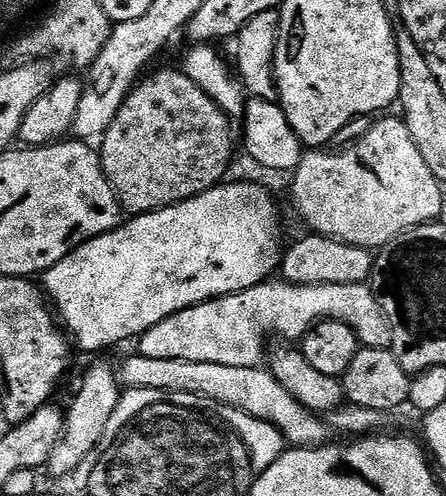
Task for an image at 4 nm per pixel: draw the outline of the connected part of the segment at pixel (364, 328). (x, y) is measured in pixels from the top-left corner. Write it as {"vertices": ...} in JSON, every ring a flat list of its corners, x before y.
{"vertices":[[268,280,257,284,253,288,249,288,243,294,226,294,220,298,214,298,208,302,197,304,193,308,185,308,181,312,177,312,173,316,169,316,165,320,161,320,161,324,157,324,151,330,146,330,142,338,138,339,137,348,138,353,145,357,153,357,154,359,162,360,183,360,183,361,205,361,212,364,229,364,232,371,238,372,241,368,249,368,250,366,259,366,264,361,265,350,263,354,263,345,267,342,267,337,270,334,276,334,279,338,295,338,295,340,302,339,303,335,311,329,317,322,330,320,333,322,344,322,349,328,353,328,353,332,359,337,360,343,363,346,372,346,373,348,381,348,382,350,390,350,391,348,391,326,387,322,387,317,383,314,381,304,377,300,377,296,371,291,370,285,367,284,317,284,316,286,298,286,292,282,284,282,282,280]]}

